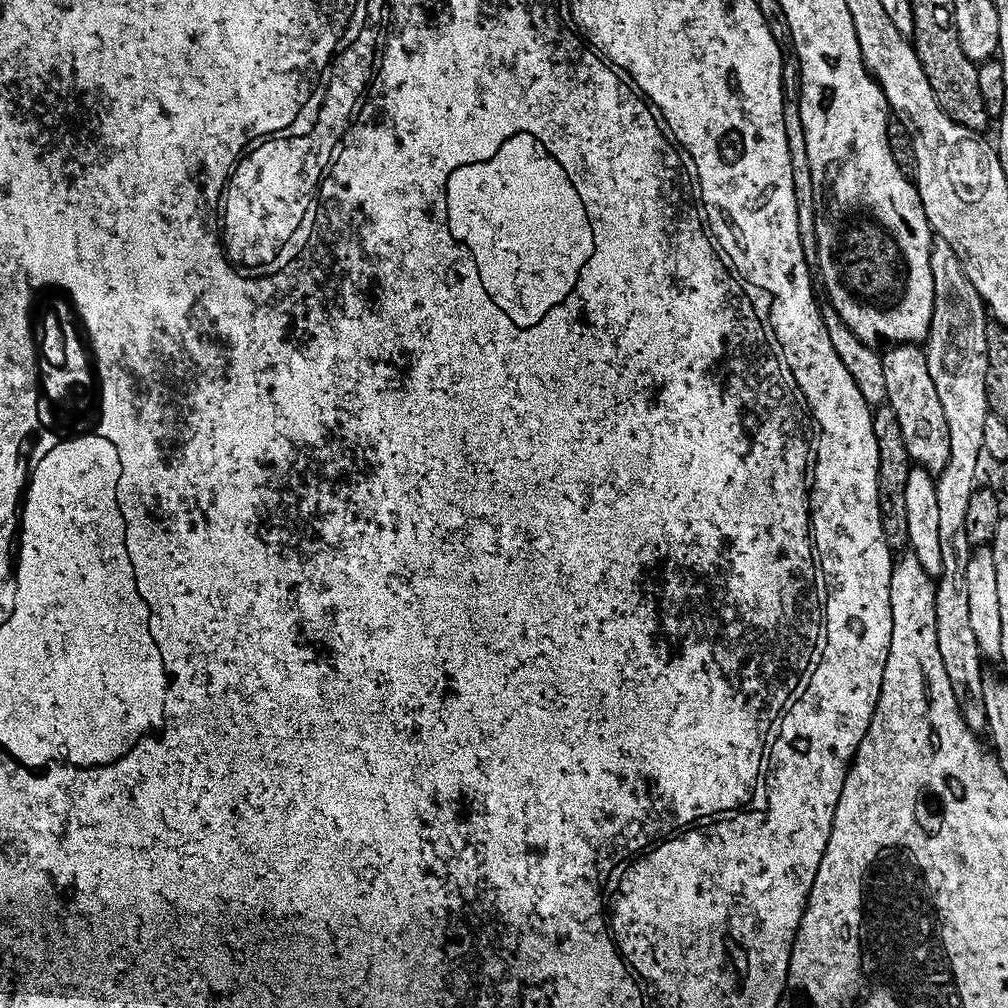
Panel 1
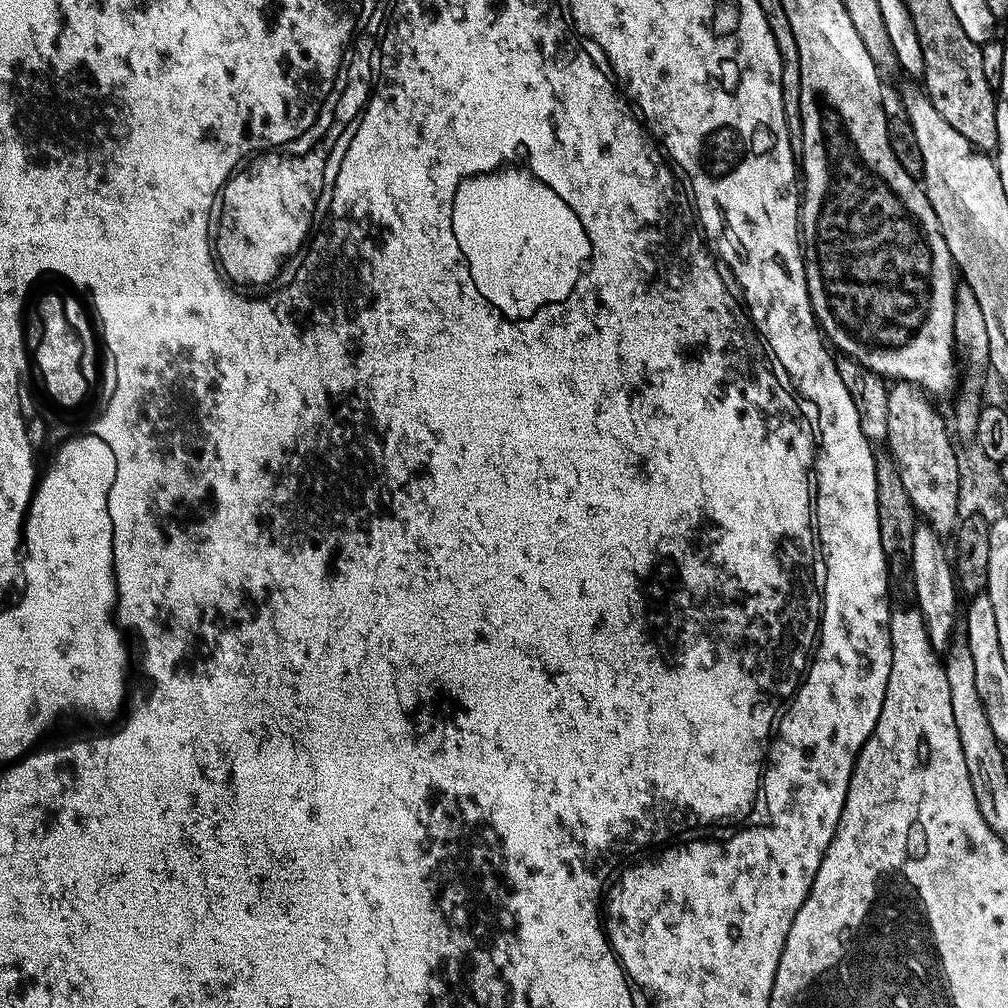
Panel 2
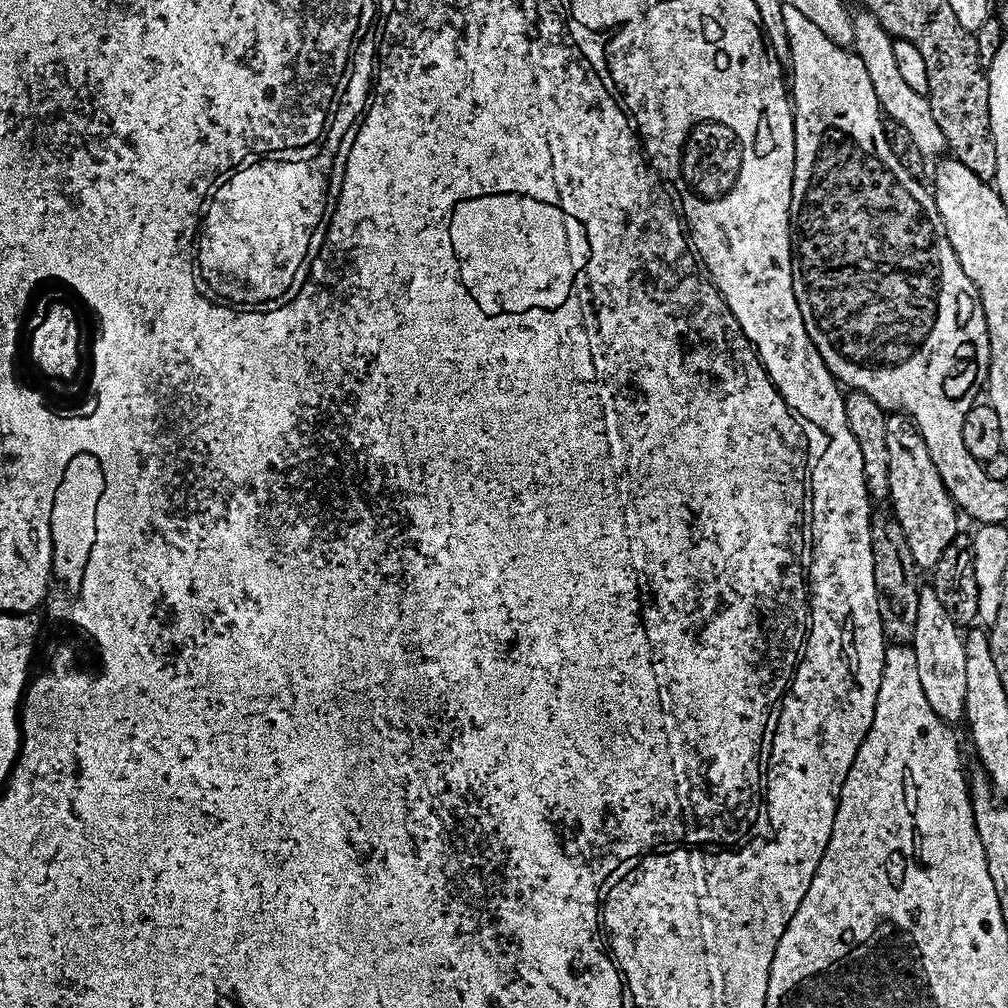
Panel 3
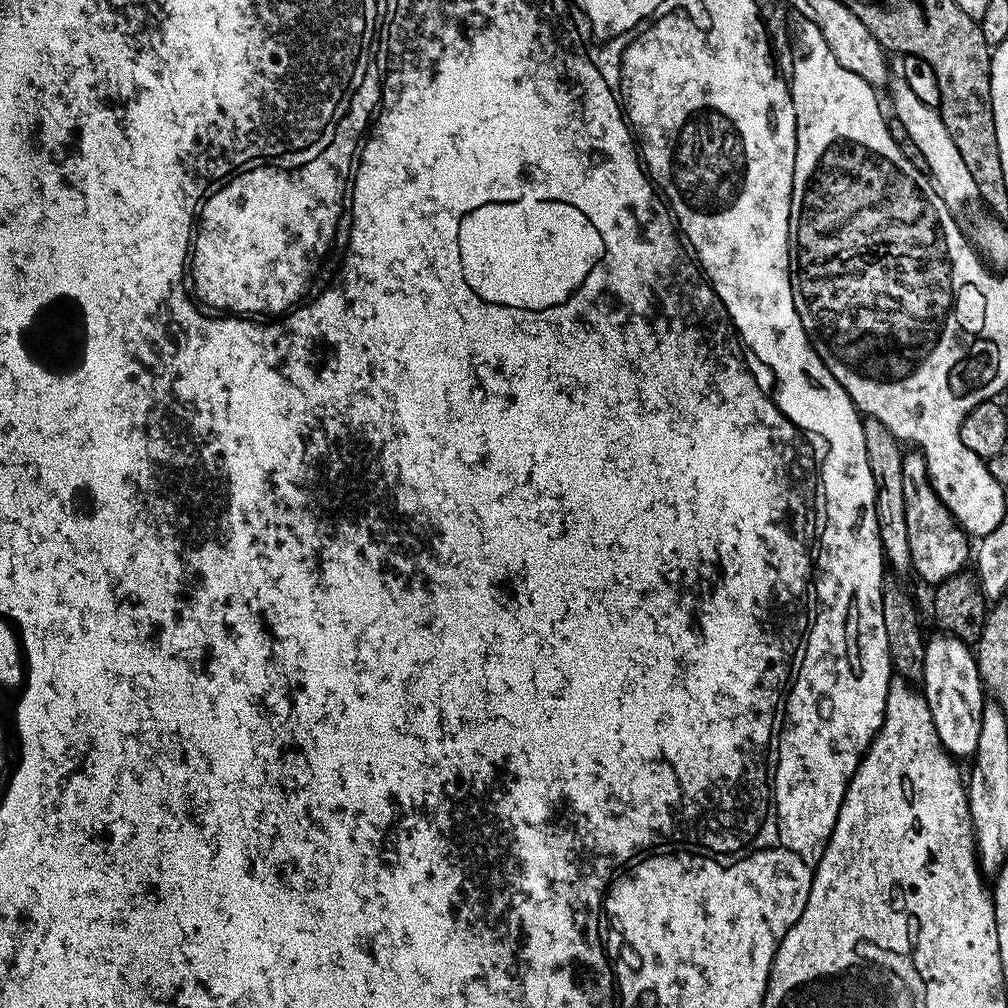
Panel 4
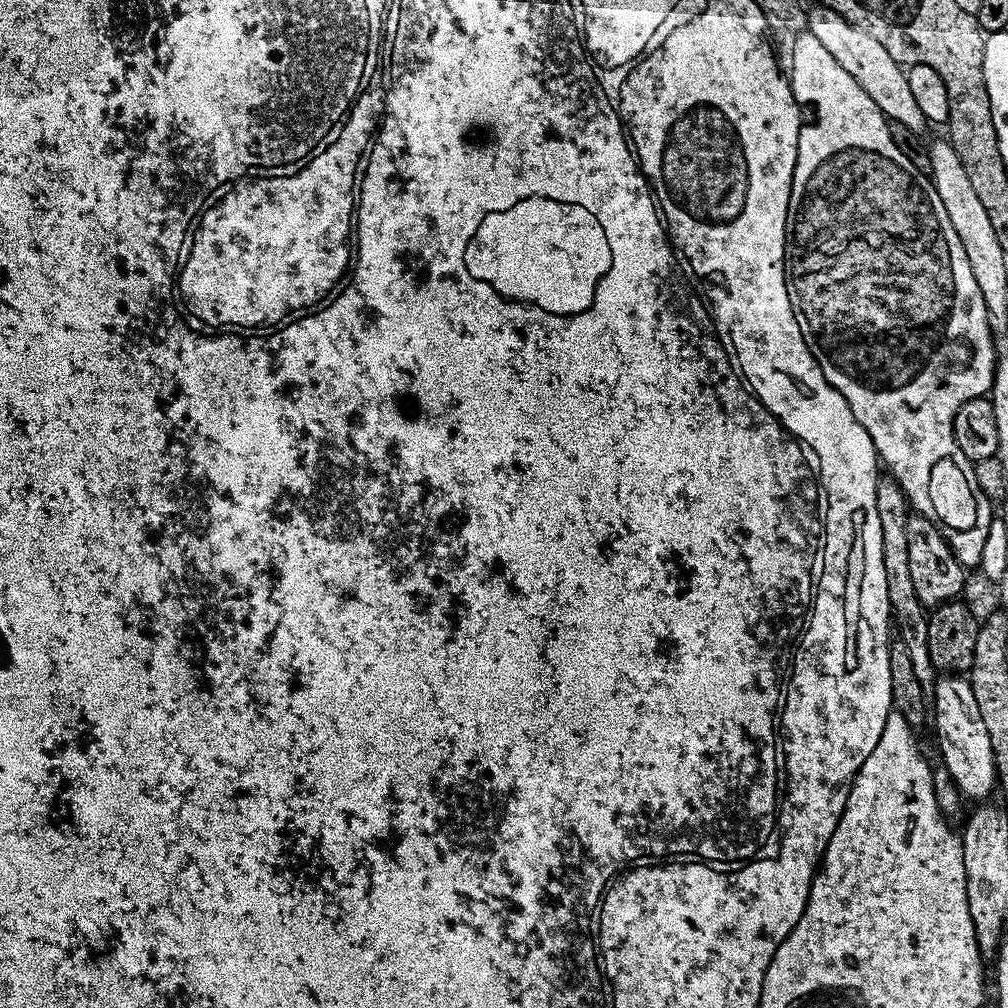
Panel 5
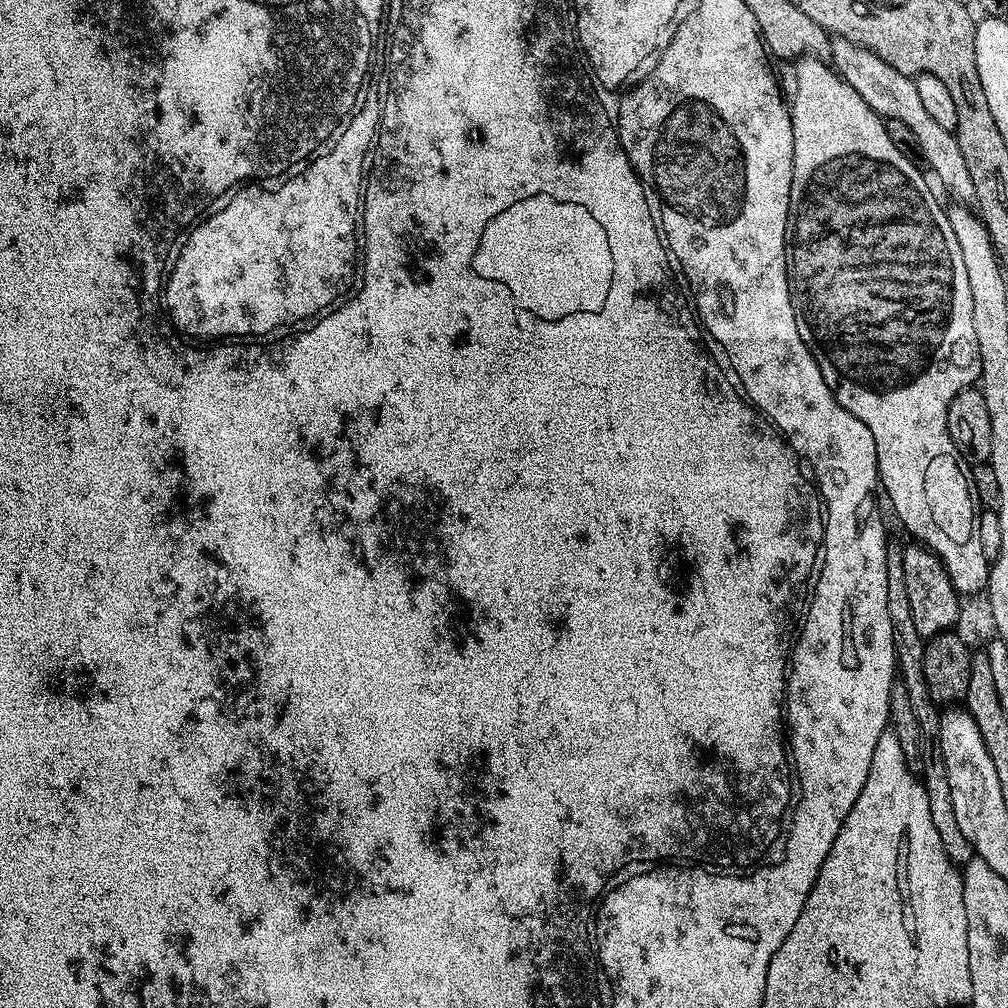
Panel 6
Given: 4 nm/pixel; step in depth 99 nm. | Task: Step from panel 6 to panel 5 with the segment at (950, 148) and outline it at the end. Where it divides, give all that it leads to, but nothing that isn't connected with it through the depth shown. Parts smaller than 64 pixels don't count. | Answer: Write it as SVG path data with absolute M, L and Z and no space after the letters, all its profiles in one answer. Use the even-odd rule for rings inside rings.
M821 6L807 9L806 28L814 34L814 38L818 38L818 42L822 42L822 46L826 46L826 51L834 57L834 62L838 62L838 66L842 66L842 70L846 70L846 74L850 74L850 78L854 78L854 82L858 82L858 86L870 94L874 106L878 106L885 118L902 122L916 133L924 132L926 121L922 110L918 110L918 102L914 102L908 73L902 65L894 62L894 58L890 58L886 46L882 46L878 38L873 38L865 30L852 25L842 14Z

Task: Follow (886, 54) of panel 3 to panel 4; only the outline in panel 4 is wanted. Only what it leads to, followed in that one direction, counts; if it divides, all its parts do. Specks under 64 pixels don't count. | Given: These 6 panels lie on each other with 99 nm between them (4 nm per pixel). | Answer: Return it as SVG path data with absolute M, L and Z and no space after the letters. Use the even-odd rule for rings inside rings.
M903 74L891 77L890 89L892 88L892 111L896 117L906 126L906 131L914 145L918 146L919 152L923 153L929 167L927 175L931 177L936 186L936 193L946 202L946 206L953 214L959 213L959 208L967 206L971 200L977 199L974 177L970 175L970 169L962 159L962 153L958 146L954 146L954 138L950 138L950 130L946 130L946 122L942 122L939 108L926 106L926 102L920 101L910 90Z

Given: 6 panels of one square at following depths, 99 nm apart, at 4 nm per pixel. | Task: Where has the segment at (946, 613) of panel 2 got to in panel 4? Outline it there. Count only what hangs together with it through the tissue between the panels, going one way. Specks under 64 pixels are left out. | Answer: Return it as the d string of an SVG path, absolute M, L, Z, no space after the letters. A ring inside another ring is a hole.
M947 634L935 635L929 635L924 645L924 700L930 706L934 730L945 752L953 758L972 758L976 755L978 734L982 730L982 710L986 703L976 657L965 641Z

